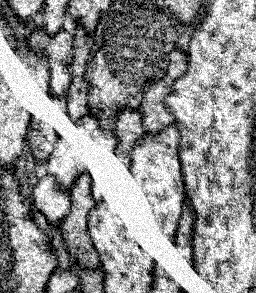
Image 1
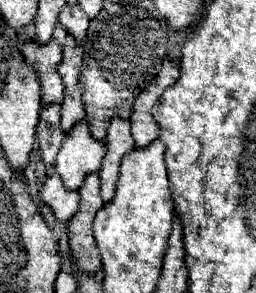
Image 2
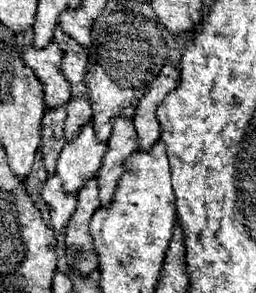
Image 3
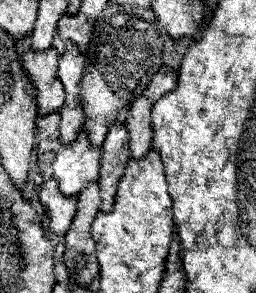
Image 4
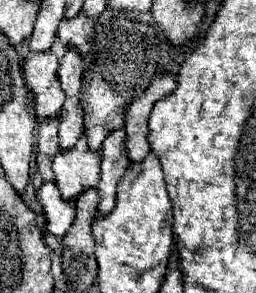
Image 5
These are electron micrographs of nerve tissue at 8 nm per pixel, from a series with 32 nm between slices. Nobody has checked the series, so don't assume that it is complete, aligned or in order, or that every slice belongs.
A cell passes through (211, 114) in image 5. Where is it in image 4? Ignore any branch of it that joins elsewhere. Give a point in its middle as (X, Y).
(221, 134)

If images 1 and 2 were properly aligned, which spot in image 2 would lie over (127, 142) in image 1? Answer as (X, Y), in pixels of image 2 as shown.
(116, 151)

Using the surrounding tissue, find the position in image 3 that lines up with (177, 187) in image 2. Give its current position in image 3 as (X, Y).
(180, 182)

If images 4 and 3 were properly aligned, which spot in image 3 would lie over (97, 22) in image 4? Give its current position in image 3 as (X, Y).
(99, 23)

